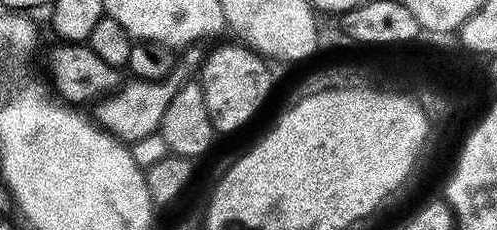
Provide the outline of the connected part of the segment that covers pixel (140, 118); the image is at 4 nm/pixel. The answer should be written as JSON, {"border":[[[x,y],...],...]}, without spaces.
{"border":[[[189,46],[180,53],[177,65],[171,70],[171,74],[165,80],[138,80],[129,78],[122,83],[116,92],[102,96],[96,101],[97,116],[96,123],[100,124],[104,132],[109,132],[116,140],[122,142],[134,142],[155,135],[159,132],[163,122],[163,113],[166,112],[171,98],[184,84],[190,83],[189,76],[198,71],[203,59],[200,47]]]}

